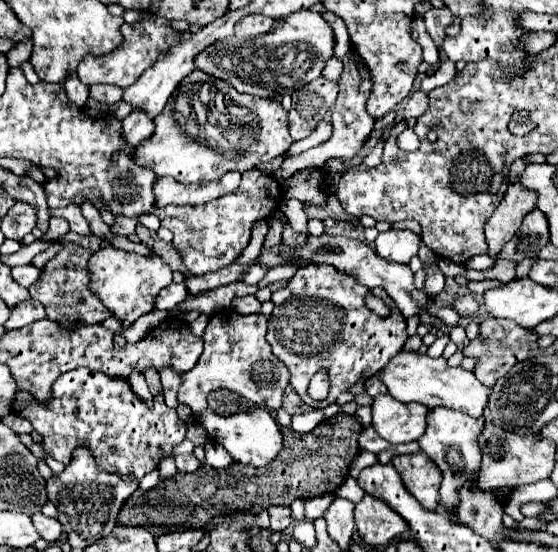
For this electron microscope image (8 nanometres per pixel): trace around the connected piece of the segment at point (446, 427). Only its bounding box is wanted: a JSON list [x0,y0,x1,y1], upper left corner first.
[419,408,485,512]

